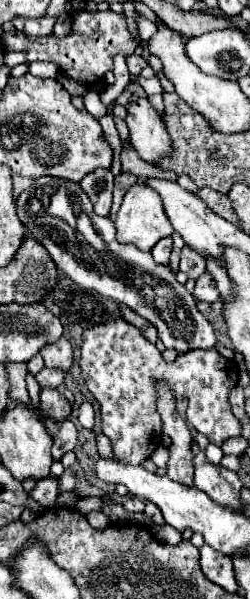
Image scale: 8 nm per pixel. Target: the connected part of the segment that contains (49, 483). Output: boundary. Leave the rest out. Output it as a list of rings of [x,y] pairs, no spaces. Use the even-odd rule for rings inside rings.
[[[47,477],[45,481],[37,481],[35,489],[31,491],[31,497],[37,499],[43,507],[55,505],[57,495],[59,495],[59,479],[57,477]]]

